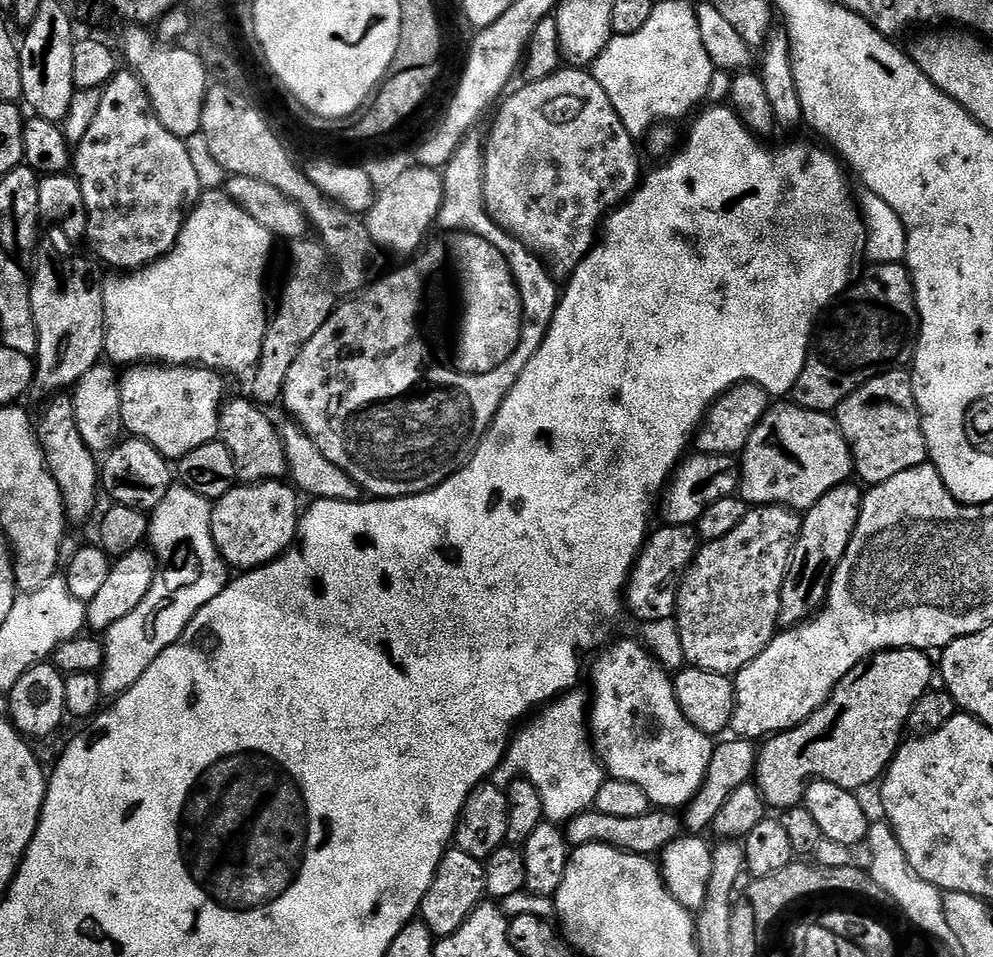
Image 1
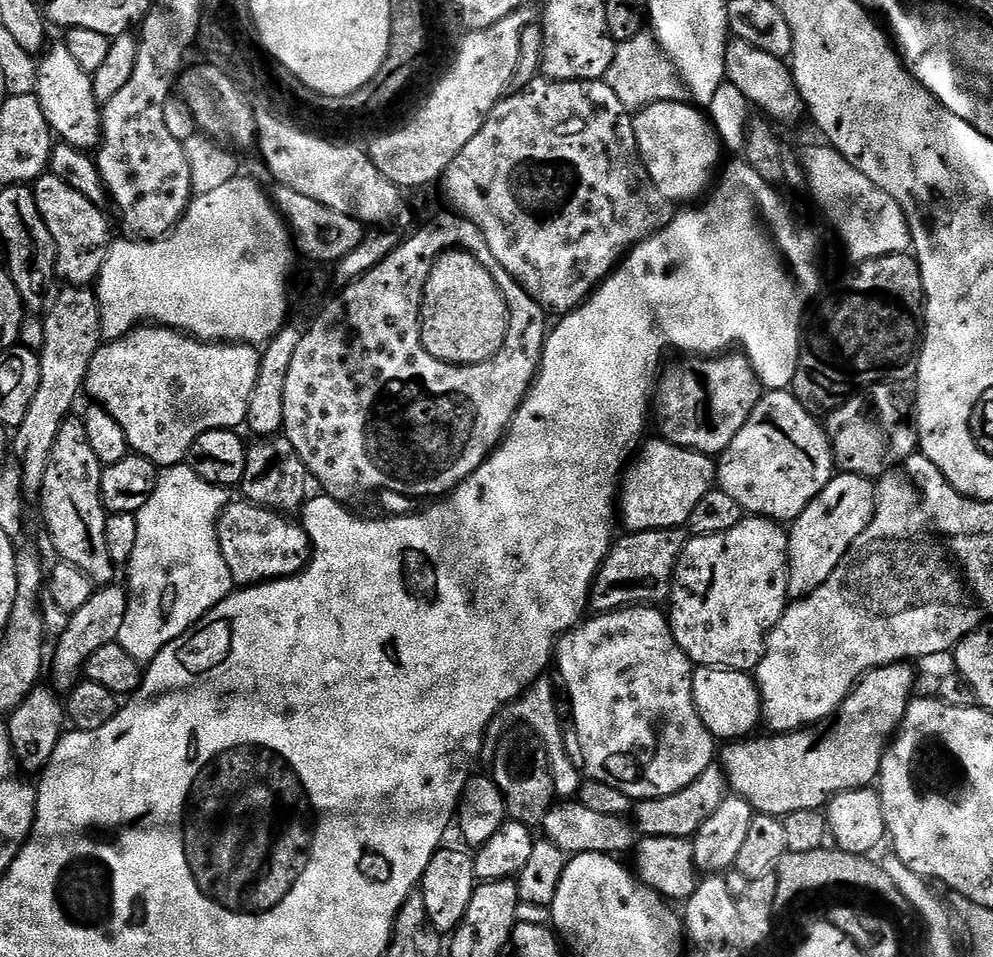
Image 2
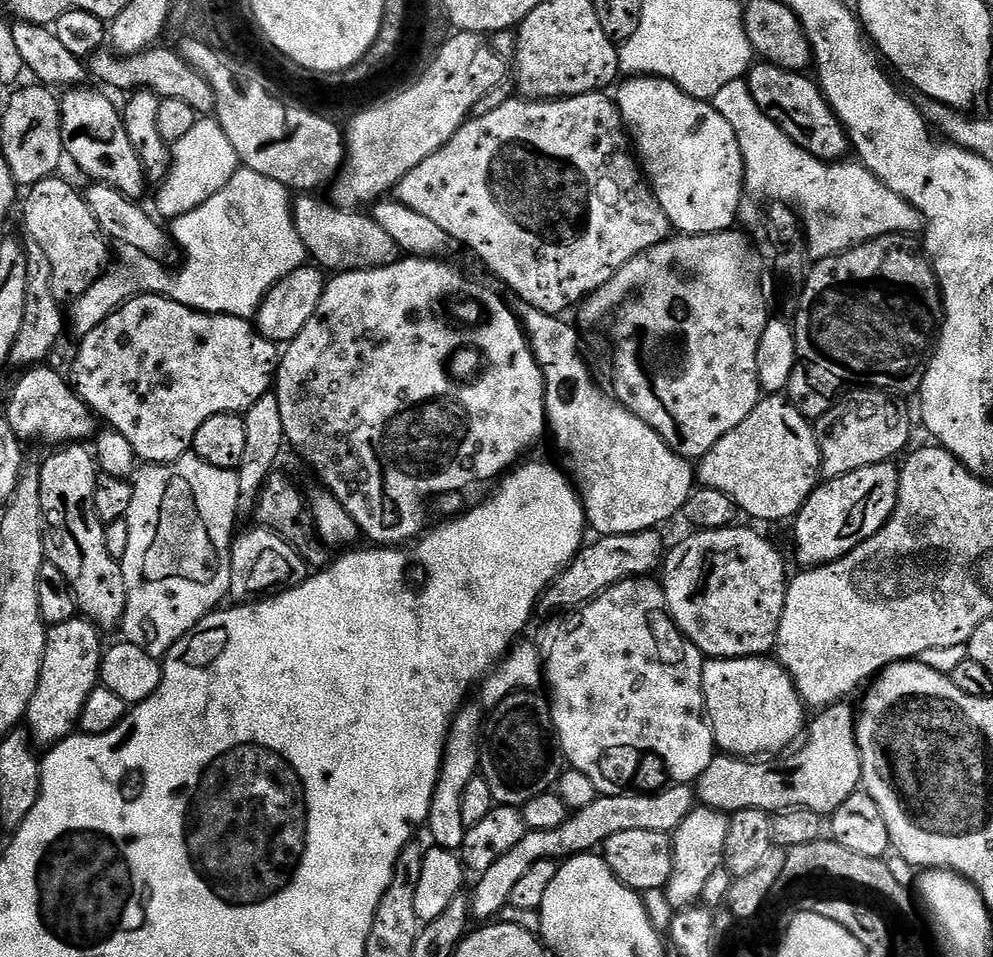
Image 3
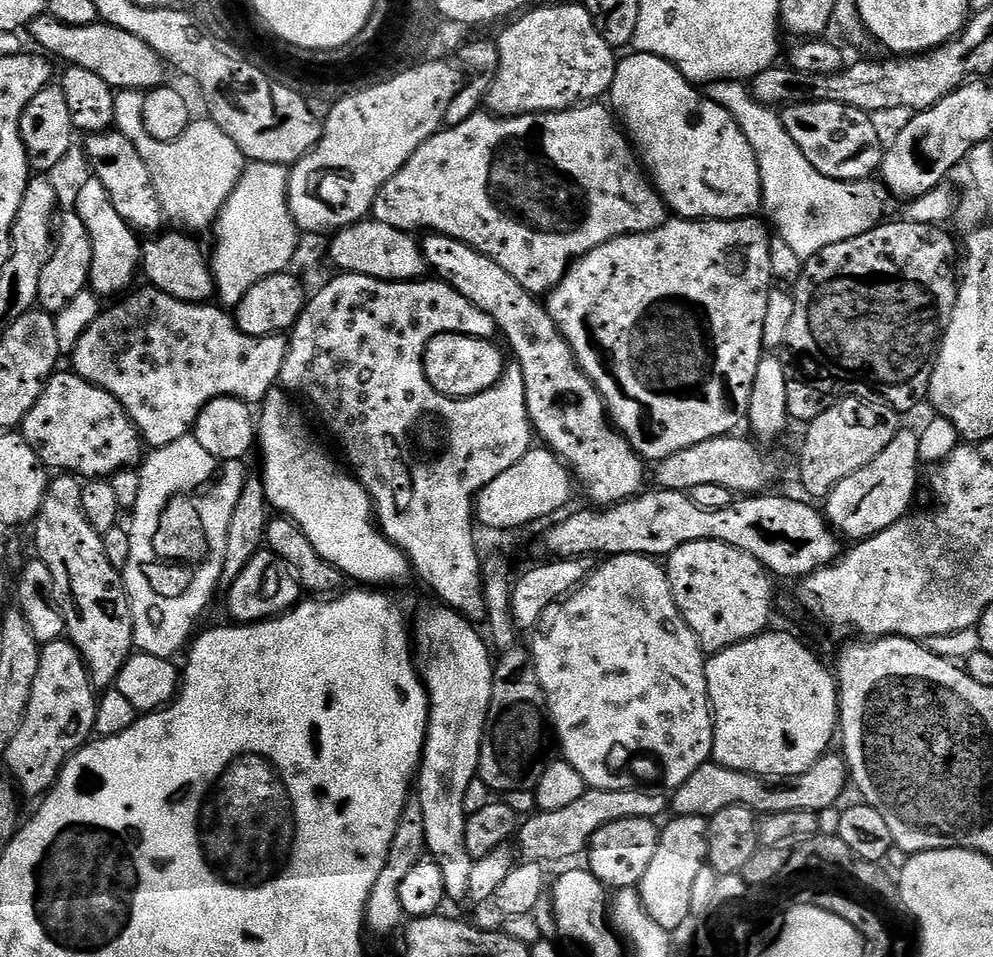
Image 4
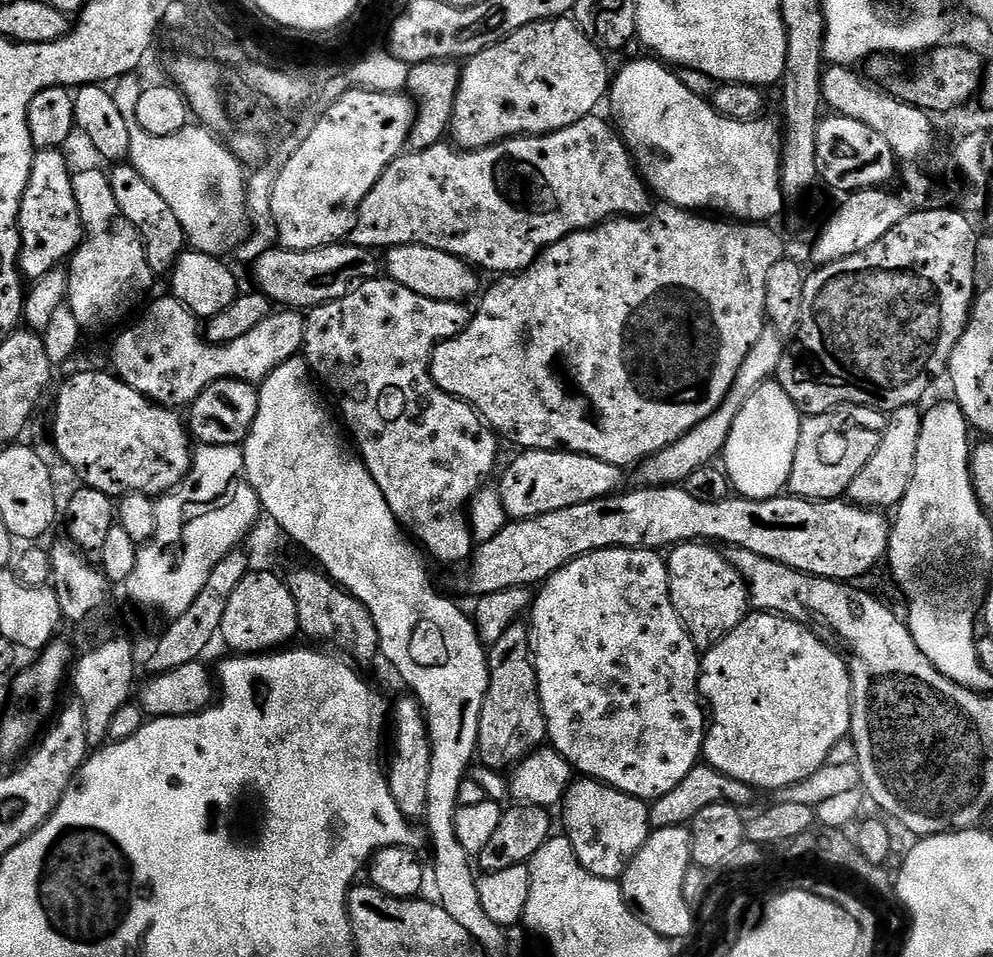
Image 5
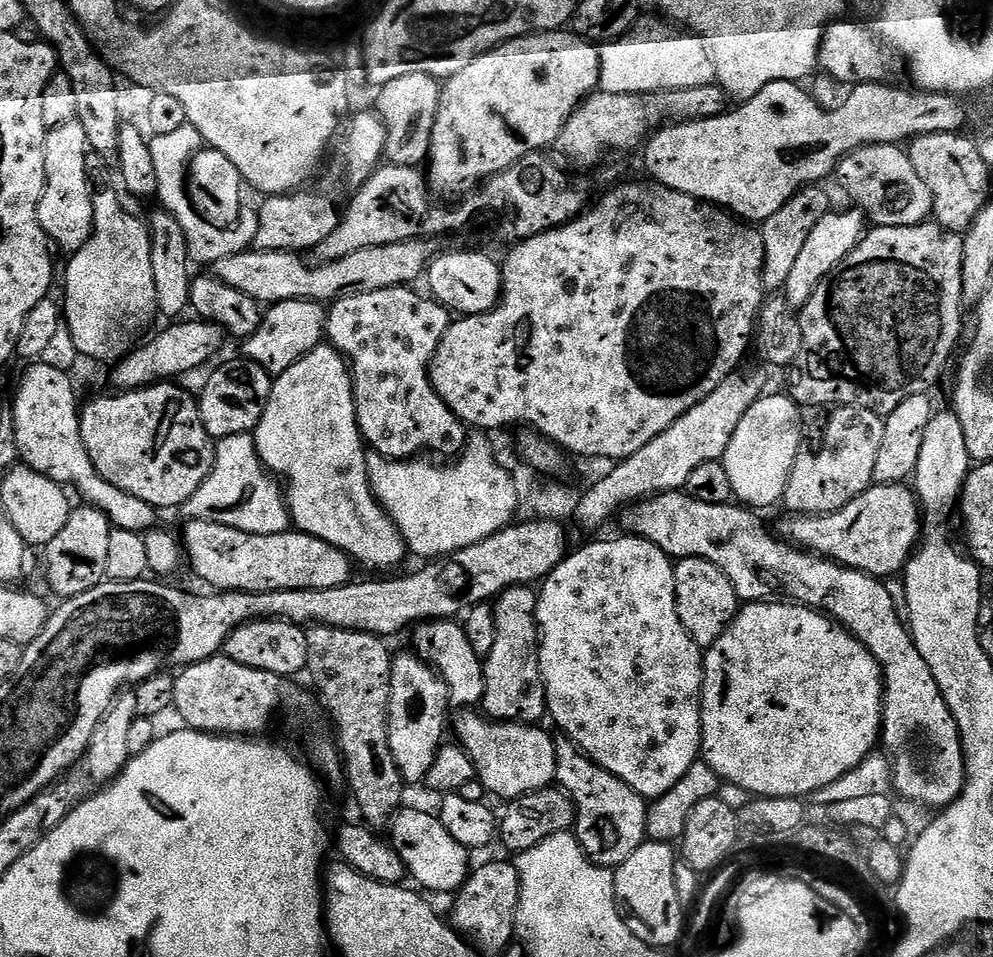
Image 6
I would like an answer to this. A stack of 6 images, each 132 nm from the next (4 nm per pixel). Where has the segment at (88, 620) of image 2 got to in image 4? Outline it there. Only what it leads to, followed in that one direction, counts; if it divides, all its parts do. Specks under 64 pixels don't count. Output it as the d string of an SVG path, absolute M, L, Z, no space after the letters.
M61 638L43 645L22 726L18 726L18 734L2 757L21 797L43 797L52 791L64 763L93 739L97 701L98 692L92 687L86 662L71 640Z

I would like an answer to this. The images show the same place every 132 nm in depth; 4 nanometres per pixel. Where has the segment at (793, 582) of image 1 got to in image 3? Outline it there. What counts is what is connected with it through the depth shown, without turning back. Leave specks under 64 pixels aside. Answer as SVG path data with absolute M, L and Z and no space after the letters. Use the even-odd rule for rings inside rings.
M895 463L875 464L854 470L812 489L808 501L794 517L796 556L804 566L833 564L866 542L894 514L898 502L900 468ZM824 484L824 485L823 485Z

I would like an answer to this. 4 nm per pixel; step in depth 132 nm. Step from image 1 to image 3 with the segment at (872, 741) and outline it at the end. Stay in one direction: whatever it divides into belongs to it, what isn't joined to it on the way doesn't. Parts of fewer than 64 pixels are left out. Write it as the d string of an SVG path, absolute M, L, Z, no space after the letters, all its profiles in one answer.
M837 702L829 704L827 708L815 713L816 721L809 723L806 728L806 739L795 749L797 750L793 756L789 754L781 755L779 758L745 758L742 756L730 756L727 754L717 754L713 756L710 766L706 766L706 770L698 781L698 800L703 807L717 808L719 812L727 812L729 814L738 810L762 810L769 814L779 814L790 810L791 808L809 808L821 814L831 814L838 810L838 806L842 806L842 802L846 802L846 798L850 798L861 787L862 781L862 762L860 761L860 751L858 750L858 742L856 741L856 717L858 715L855 707L851 708L848 702Z

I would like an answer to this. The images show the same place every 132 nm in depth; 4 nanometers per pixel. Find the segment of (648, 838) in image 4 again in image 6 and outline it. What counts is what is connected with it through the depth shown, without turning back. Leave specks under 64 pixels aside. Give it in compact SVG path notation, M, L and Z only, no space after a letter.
M557 735L555 742L555 783L567 792L576 807L576 841L593 862L615 870L622 862L626 862L626 858L630 858L630 854L634 854L634 850L638 850L638 846L646 842L648 804L645 797L626 786L622 778L594 763L567 736Z

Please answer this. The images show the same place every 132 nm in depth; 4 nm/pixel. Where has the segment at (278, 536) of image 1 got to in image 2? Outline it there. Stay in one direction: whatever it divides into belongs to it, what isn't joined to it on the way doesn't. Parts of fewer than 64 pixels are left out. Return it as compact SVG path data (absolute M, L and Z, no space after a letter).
M247 502L229 503L220 514L220 521L216 524L218 542L222 550L222 558L226 558L226 566L232 575L233 585L251 586L253 584L267 584L270 580L285 580L288 576L297 576L308 567L312 542L304 533L299 523L291 524L287 515L271 512L257 504Z

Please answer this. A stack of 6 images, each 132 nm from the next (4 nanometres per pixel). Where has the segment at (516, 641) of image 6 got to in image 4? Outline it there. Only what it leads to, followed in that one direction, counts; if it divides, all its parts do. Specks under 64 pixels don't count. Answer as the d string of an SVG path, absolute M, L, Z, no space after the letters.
M527 647L505 648L499 655L492 669L490 710L480 747L478 778L486 782L492 794L507 794L514 790L530 792L548 769L548 751L554 748L548 703L532 664L531 651Z

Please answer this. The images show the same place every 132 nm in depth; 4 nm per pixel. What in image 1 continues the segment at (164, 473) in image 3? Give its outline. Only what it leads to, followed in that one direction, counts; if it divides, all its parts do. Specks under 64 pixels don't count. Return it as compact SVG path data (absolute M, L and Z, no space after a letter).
M174 486L162 498L158 507L151 509L148 522L148 539L156 557L156 577L150 594L122 622L114 622L103 633L104 666L99 673L103 695L115 698L125 692L166 650L183 634L186 626L228 585L230 569L214 546L212 537L212 504L202 494L183 486Z

